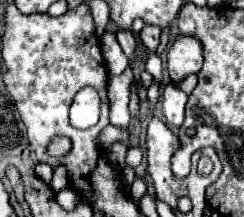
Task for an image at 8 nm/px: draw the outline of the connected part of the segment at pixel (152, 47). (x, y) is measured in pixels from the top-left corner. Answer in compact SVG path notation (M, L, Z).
M143 26L141 30L141 42L143 46L149 50L149 52L155 52L157 46L159 46L159 34L161 34L161 28L159 26Z

